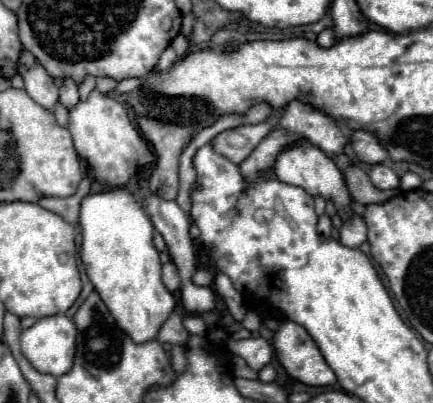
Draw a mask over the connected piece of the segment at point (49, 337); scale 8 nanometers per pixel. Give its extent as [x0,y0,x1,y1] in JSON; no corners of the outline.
[20,315,76,377]

